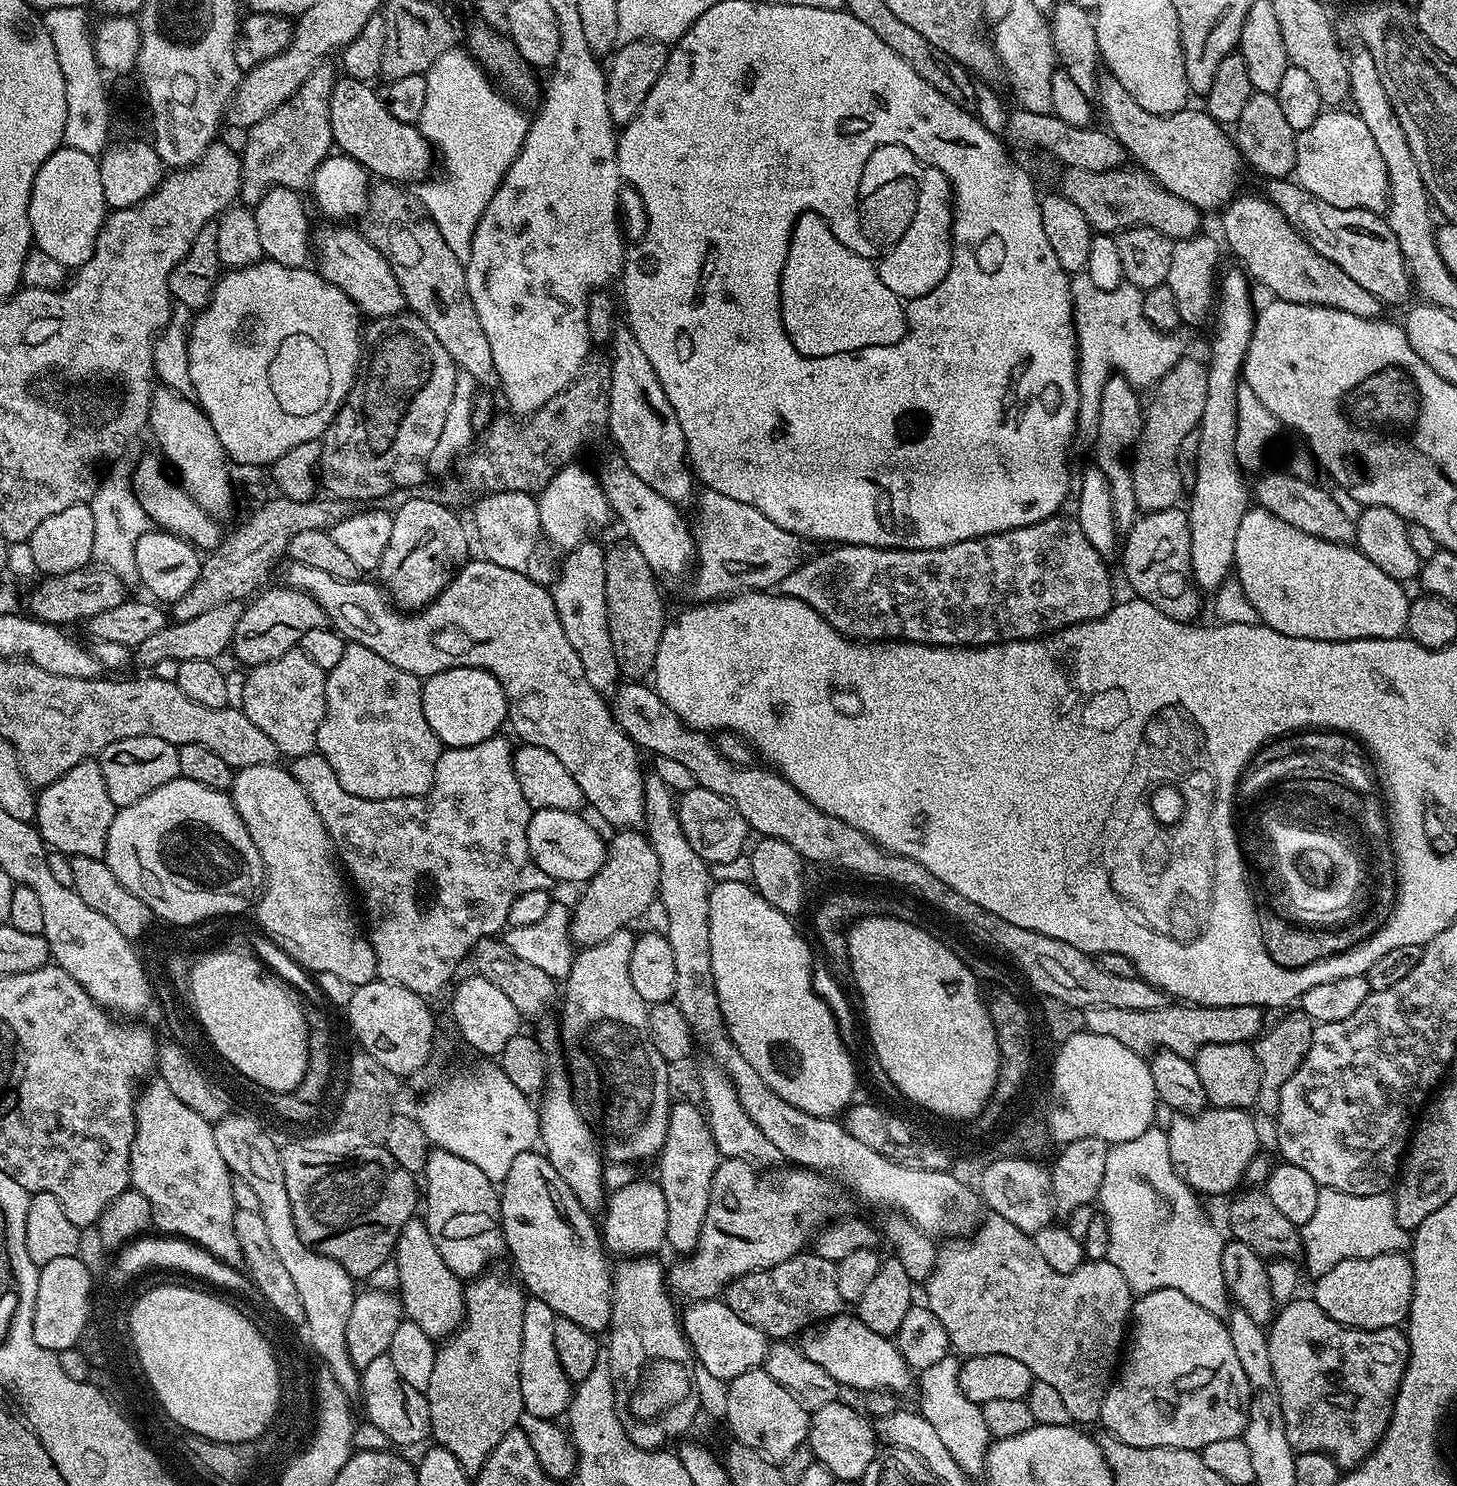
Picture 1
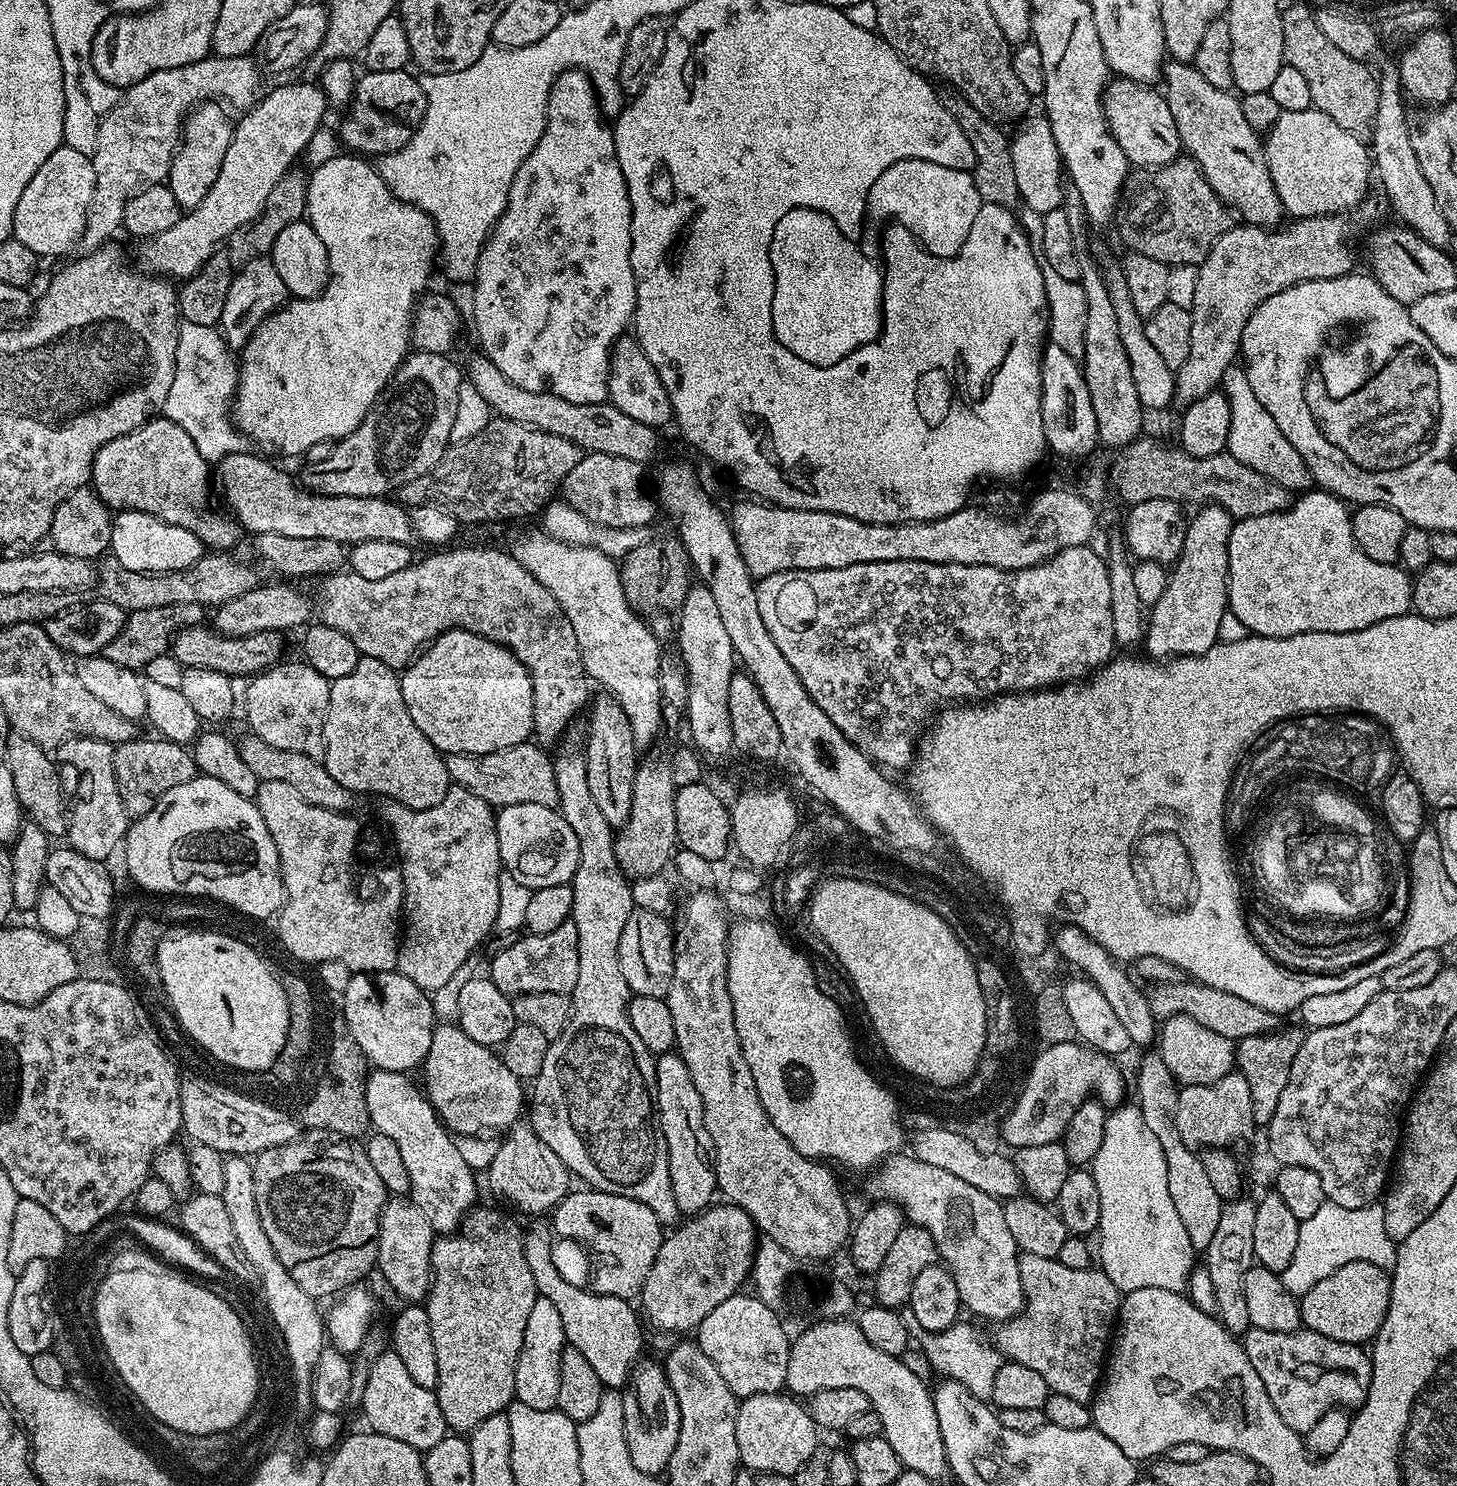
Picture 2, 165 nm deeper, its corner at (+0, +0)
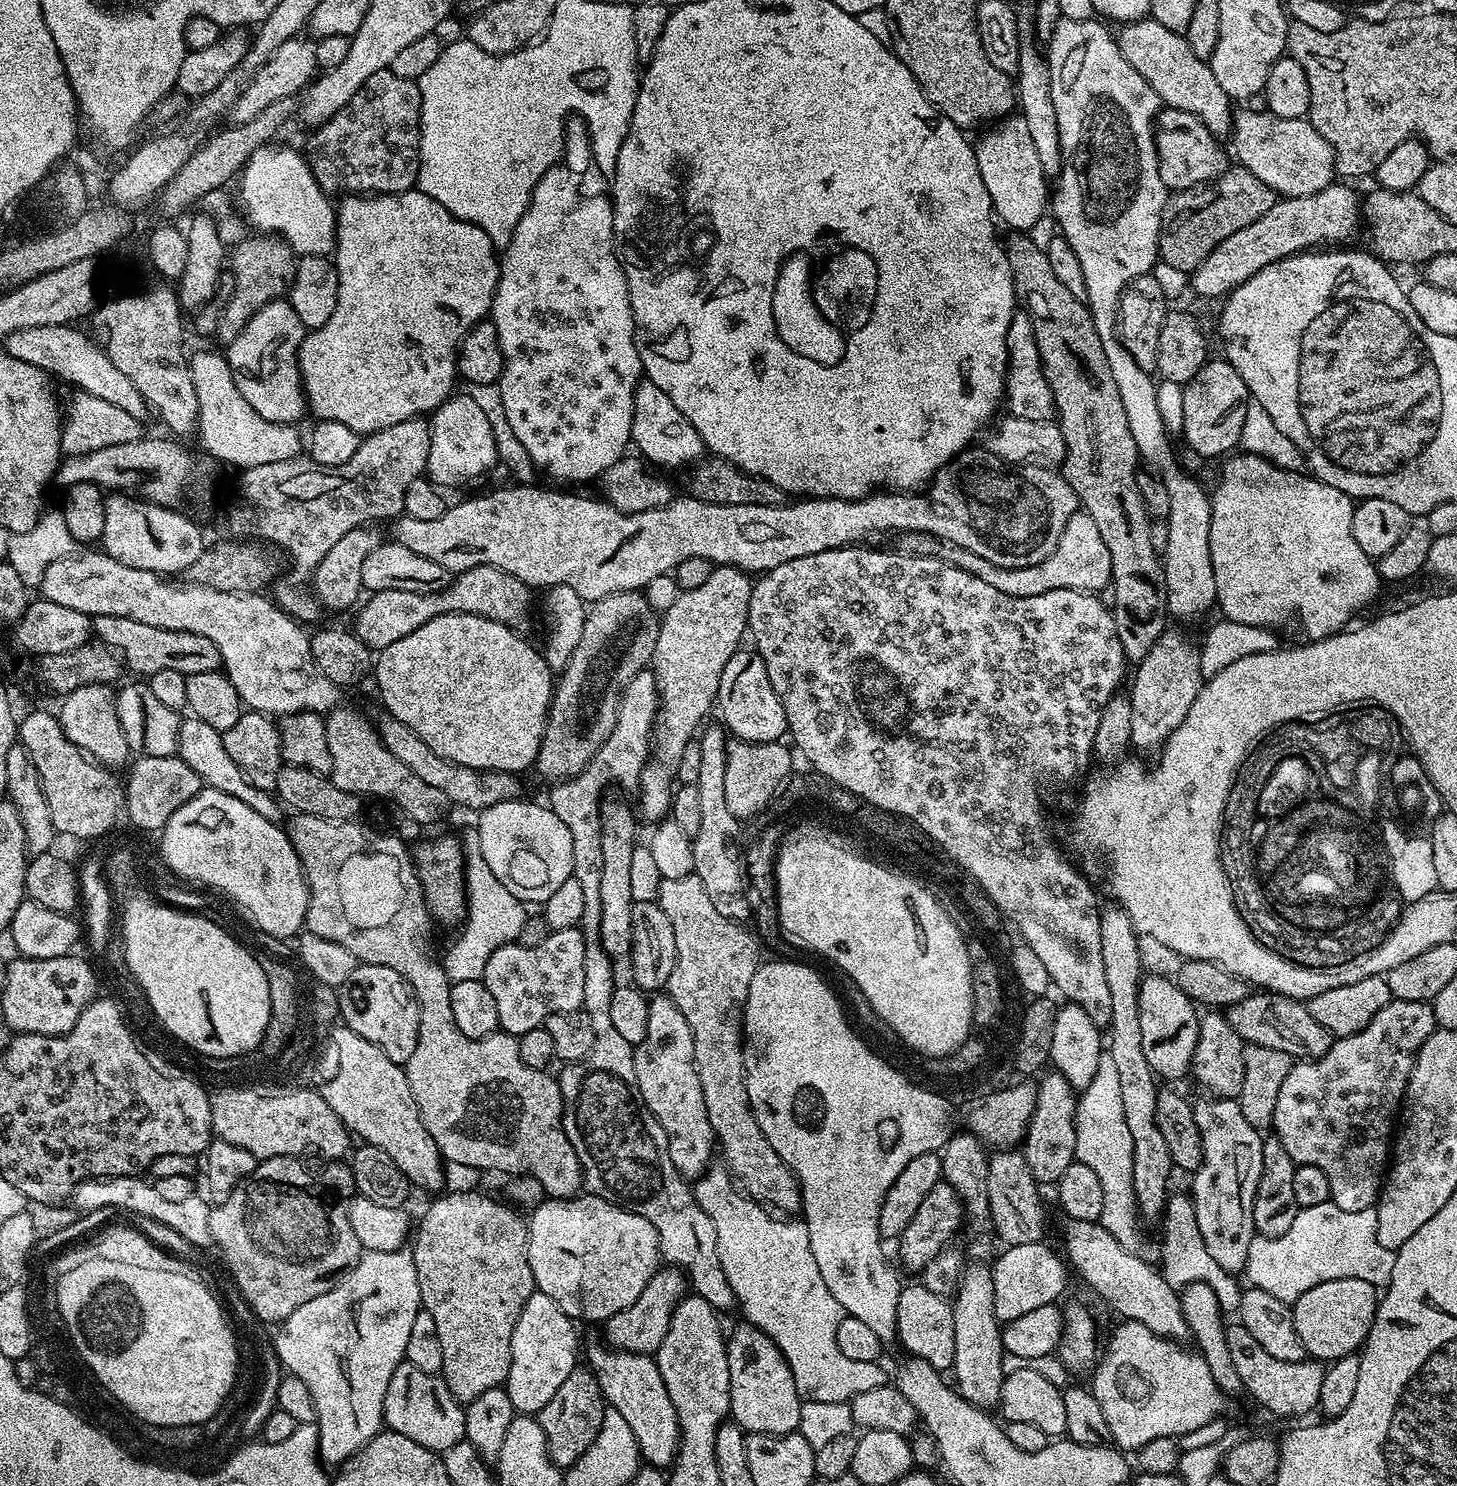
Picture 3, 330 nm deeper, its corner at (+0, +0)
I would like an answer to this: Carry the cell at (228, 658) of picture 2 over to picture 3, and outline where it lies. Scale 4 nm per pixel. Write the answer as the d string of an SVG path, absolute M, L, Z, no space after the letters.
M98 616L92 621L92 631L99 643L112 649L120 657L123 667L137 672L137 677L147 678L158 670L178 670L185 676L215 672L221 667L218 646L202 634L190 634L182 630L162 630L158 626L146 626L146 622L134 622L134 618Z

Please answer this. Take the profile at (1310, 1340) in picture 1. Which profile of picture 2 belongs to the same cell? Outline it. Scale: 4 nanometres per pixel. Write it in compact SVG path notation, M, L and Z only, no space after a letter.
M1303 1326L1295 1332L1249 1328L1242 1343L1250 1366L1258 1370L1274 1410L1282 1414L1282 1422L1296 1432L1307 1434L1310 1426L1331 1408L1355 1410L1368 1396L1372 1381L1372 1358L1361 1345L1338 1342Z

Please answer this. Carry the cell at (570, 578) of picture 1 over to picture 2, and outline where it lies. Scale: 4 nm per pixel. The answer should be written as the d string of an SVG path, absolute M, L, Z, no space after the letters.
M600 694L590 704L592 714L588 718L588 745L583 745L584 761L586 762L586 782L590 786L590 795L594 797L594 803L598 805L598 814L610 822L614 830L619 830L630 818L630 802L634 798L634 778L638 767L638 749L634 742L634 730L630 730L630 718L622 710L615 696Z

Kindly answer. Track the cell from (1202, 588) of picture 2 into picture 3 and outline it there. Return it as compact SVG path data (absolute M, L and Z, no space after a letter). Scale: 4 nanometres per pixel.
M1166 630L1150 646L1150 654L1135 665L1136 677L1132 680L1130 695L1132 709L1130 710L1131 747L1145 748L1155 753L1163 748L1168 736L1183 722L1194 698L1198 698L1200 689L1204 686L1205 677L1200 669L1200 649L1191 644L1180 632Z

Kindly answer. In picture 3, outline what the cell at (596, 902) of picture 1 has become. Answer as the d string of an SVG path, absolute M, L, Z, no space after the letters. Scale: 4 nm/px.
M713 567L710 578L706 578L702 586L683 589L678 602L674 602L674 606L670 606L670 610L666 610L660 616L658 642L654 642L654 654L650 665L650 671L656 676L660 707L656 710L656 723L652 726L648 760L644 763L638 785L638 793L640 792L638 816L641 821L659 822L672 811L672 794L677 783L678 762L682 762L682 750L686 750L686 746L693 743L698 729L705 723L704 715L711 708L713 711L718 694L718 682L722 682L722 670L726 670L726 662L730 662L730 658L741 647L740 635L745 635L748 627L748 603L753 583L753 577L740 568Z

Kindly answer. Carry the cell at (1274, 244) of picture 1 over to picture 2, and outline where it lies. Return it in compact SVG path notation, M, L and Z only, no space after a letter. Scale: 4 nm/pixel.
M1169 59L1162 69L1163 84L1162 95L1170 106L1170 114L1174 114L1174 122L1178 126L1183 151L1198 162L1206 182L1210 182L1210 186L1214 190L1214 194L1218 194L1220 201L1235 215L1237 212L1241 216L1239 219L1245 224L1254 224L1257 228L1267 229L1279 225L1280 216L1283 217L1285 211L1278 198L1278 190L1274 190L1270 170L1266 166L1262 136L1259 131L1251 128L1249 122L1246 122L1239 99L1229 89L1219 88L1206 82L1206 78L1202 78L1202 74L1198 74L1195 63L1183 64Z

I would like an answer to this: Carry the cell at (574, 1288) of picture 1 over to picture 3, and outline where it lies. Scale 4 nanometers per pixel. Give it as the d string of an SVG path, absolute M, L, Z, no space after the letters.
M601 1344L589 1346L586 1364L598 1378L605 1405L626 1418L638 1442L641 1461L656 1470L667 1469L675 1461L676 1449L680 1446L680 1427L674 1402L666 1394L666 1382L658 1374L655 1359L642 1352L621 1352L615 1346Z

